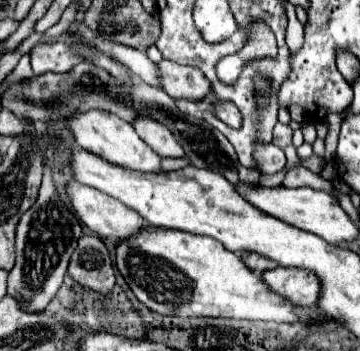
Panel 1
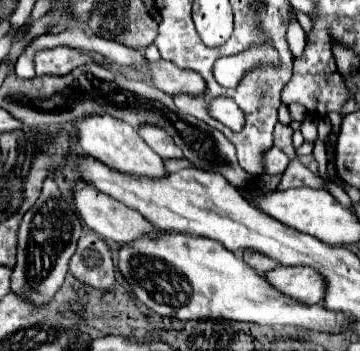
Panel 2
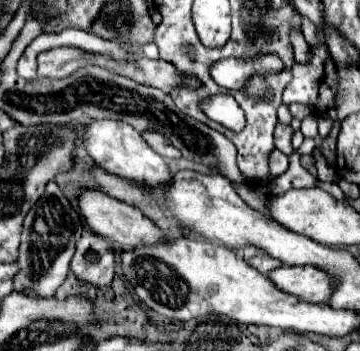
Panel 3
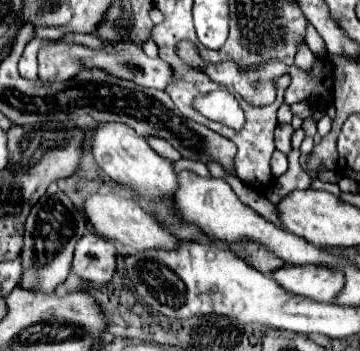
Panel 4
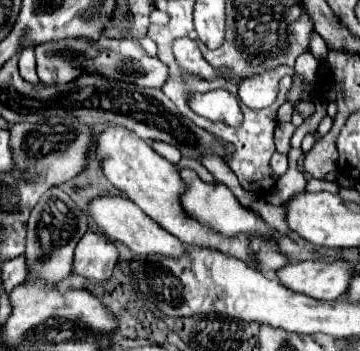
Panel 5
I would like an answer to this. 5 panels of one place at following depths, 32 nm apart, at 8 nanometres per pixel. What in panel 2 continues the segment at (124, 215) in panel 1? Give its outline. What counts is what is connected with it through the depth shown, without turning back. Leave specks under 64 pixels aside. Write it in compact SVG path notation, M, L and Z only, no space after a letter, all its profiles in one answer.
M76 182L74 190L72 190L72 200L74 200L74 206L76 206L80 218L84 220L84 224L106 240L114 240L118 244L128 244L132 240L140 238L142 234L154 232L154 226L148 224L148 220L144 220L144 216L140 216L140 212L136 212L136 210L128 208L126 204L110 198L104 192L98 192L92 186L86 186L86 184L80 186L80 182Z

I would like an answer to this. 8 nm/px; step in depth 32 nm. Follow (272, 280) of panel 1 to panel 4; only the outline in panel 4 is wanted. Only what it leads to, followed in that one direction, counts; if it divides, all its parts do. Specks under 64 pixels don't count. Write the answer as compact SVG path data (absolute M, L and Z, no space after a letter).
M288 264L274 270L272 278L284 290L314 302L318 300L332 302L336 292L340 292L340 288L344 286L344 278L340 276L340 272L314 264L304 264L304 266Z

